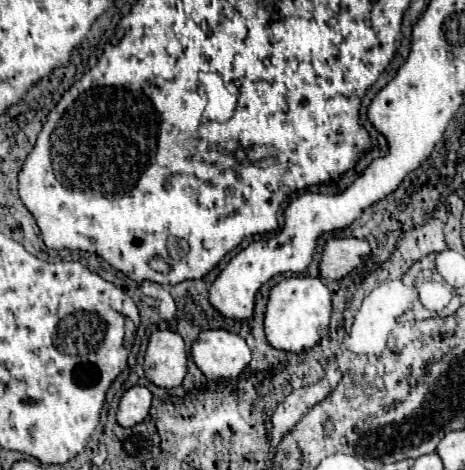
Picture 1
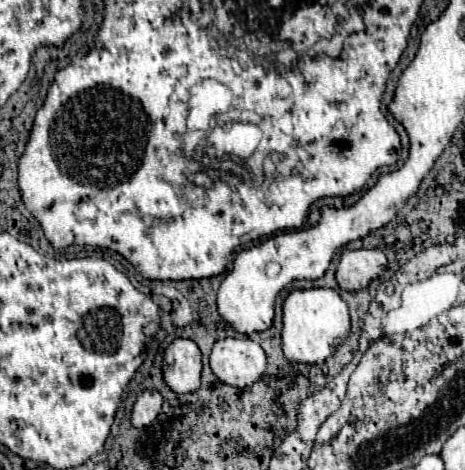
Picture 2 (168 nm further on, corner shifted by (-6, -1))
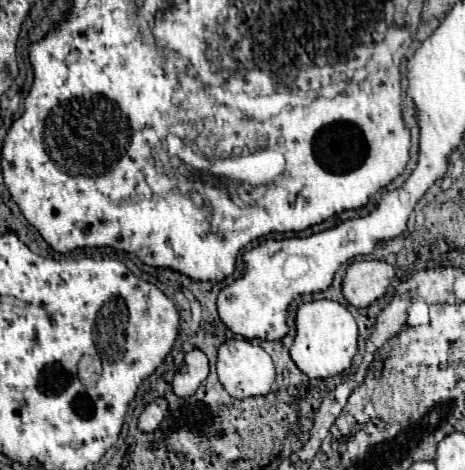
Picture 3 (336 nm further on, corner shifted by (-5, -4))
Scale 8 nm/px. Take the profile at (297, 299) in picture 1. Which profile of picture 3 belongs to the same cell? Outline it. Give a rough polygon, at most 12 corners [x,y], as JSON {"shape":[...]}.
{"shape":[[327,299],[297,309],[291,359],[335,377],[357,353],[357,323]]}

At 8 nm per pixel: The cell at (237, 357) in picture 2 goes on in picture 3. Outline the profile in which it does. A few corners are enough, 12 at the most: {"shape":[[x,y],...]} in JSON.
{"shape":[[257,343],[219,347],[217,373],[237,399],[267,395],[275,365]]}

